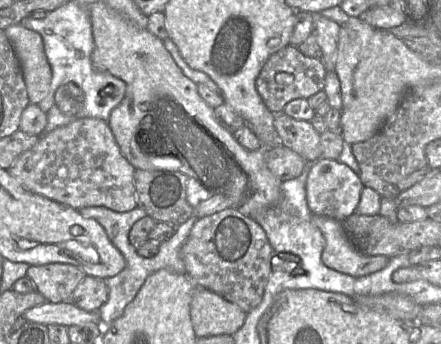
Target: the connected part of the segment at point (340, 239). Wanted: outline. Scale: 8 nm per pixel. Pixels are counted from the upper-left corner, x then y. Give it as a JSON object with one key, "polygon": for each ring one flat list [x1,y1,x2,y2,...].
{"polygon":[[313,214,312,223,325,238,321,260,327,267,362,277,380,271,388,264,389,257,367,256,359,252,347,236,342,221]]}

